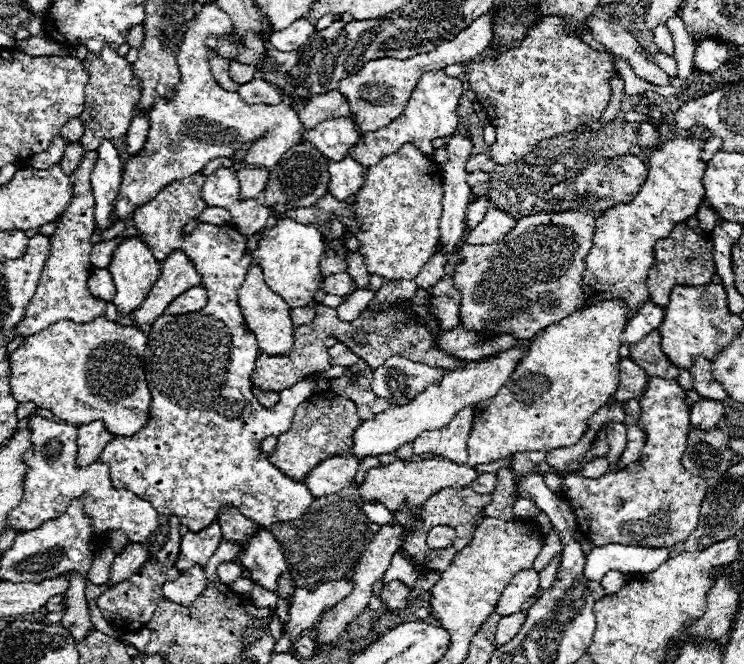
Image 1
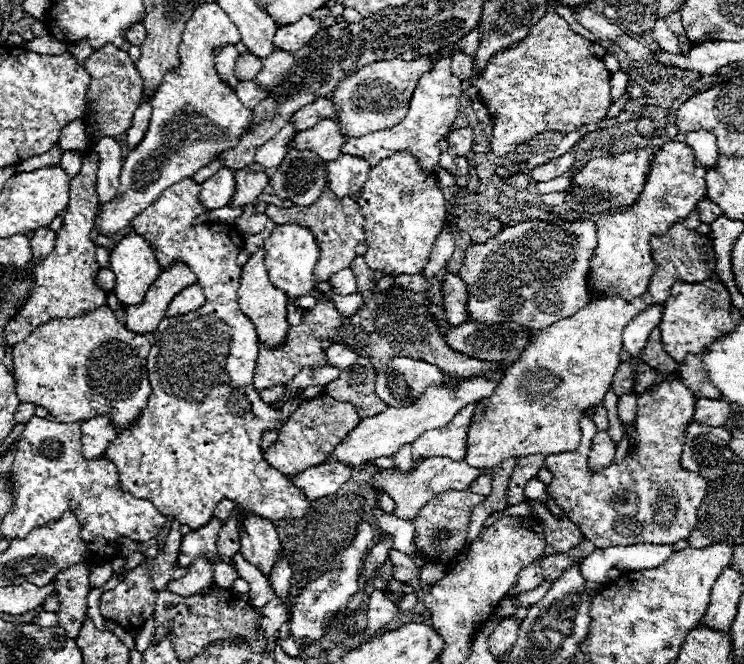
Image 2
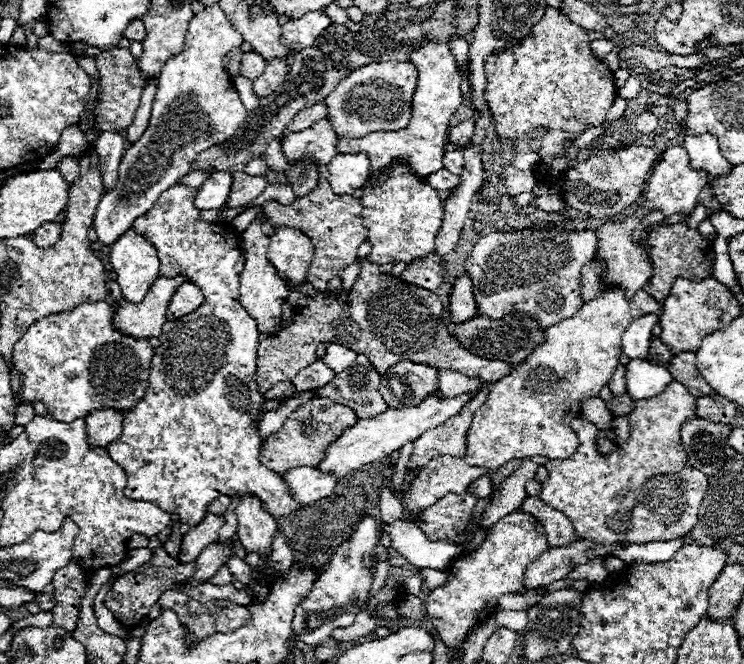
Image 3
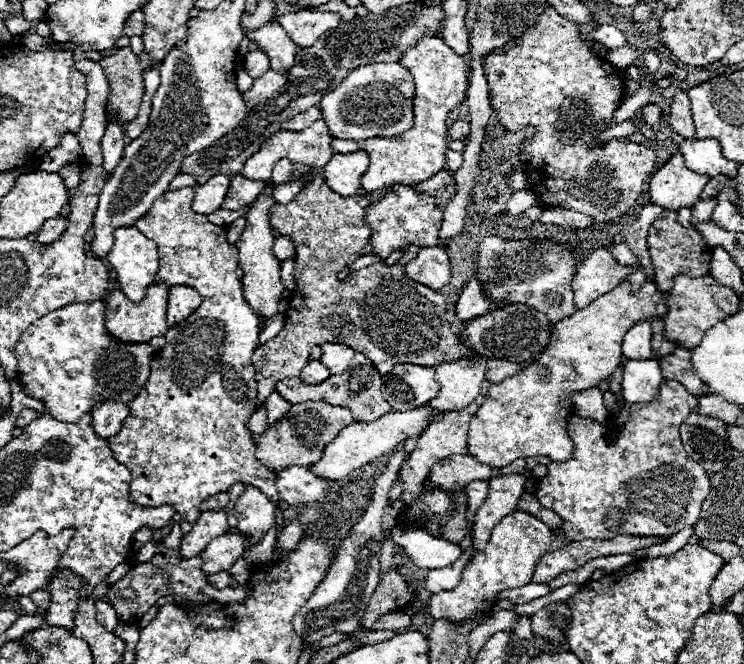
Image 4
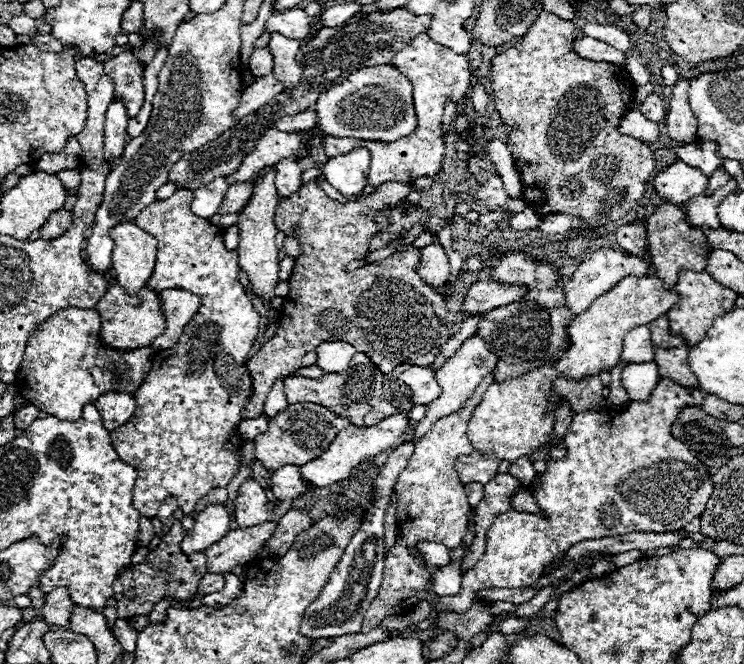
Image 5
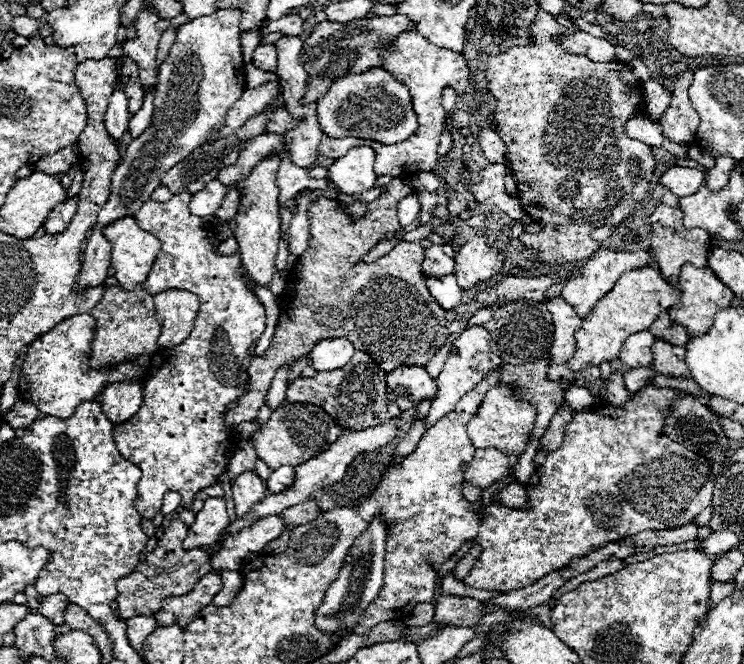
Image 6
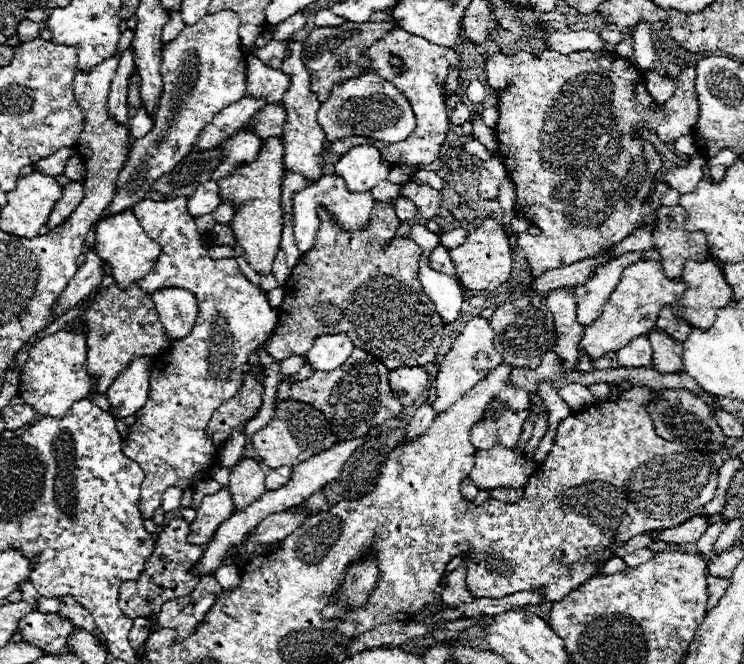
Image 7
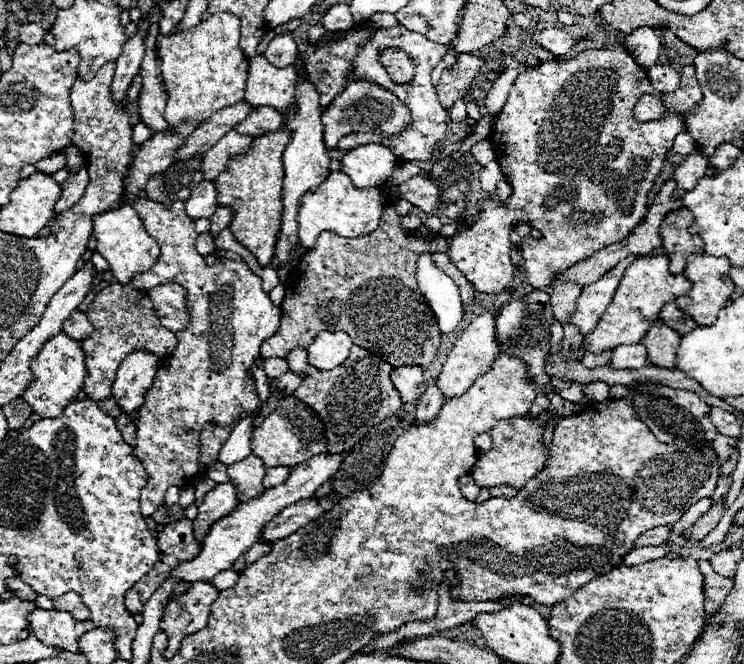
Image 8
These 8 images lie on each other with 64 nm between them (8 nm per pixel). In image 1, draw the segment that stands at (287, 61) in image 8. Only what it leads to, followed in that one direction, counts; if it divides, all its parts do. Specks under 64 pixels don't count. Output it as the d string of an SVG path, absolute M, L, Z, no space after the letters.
M230 62L230 76L236 84L246 84L254 78L256 68L248 66L248 64L240 64L240 62Z

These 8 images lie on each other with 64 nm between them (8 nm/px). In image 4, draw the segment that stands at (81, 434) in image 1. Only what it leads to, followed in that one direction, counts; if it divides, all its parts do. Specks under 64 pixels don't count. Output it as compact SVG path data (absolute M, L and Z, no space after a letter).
M98 402L92 408L92 412L94 412L94 430L98 432L98 436L106 436L108 440L110 436L116 436L130 408L128 404L122 402Z

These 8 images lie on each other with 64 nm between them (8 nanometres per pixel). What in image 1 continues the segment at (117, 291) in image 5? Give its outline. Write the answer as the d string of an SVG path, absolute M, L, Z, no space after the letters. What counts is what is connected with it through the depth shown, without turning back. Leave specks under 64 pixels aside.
M182 250L170 252L168 258L160 262L160 266L162 266L162 276L158 278L158 284L154 284L150 296L146 296L146 302L132 314L132 320L136 324L142 324L142 322L152 324L160 314L164 314L166 306L176 296L180 296L182 292L194 286L204 284L202 276L198 274L190 258Z

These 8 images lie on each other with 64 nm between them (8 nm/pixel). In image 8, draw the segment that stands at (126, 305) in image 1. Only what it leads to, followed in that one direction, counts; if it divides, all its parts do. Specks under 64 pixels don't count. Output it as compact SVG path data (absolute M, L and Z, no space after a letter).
M122 204L116 210L102 212L94 218L94 238L96 238L96 252L102 254L112 270L112 276L120 284L130 284L130 280L138 272L146 272L154 266L156 258L160 256L160 246L156 244L154 238L150 238L142 226L142 220L138 212L130 204Z

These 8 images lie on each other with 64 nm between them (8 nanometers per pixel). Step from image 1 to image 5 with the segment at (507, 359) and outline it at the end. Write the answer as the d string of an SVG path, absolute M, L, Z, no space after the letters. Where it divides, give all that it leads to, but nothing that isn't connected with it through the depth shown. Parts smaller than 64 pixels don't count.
M402 412L384 418L382 422L374 424L374 426L354 426L354 424L348 424L330 442L330 446L326 448L326 452L320 458L316 458L316 460L300 466L300 472L316 488L334 484L338 480L344 480L350 474L350 468L356 468L356 464L362 464L366 458L372 458L372 456L376 456L376 454L380 454L384 450L396 448L400 444L400 440L402 440L402 434L406 434L408 430L410 430L410 418L408 418L408 414L402 414Z

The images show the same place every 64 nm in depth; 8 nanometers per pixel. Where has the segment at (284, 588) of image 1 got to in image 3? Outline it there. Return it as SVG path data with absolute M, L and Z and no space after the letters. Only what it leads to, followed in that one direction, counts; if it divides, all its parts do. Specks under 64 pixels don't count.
M240 498L236 506L238 516L238 540L242 548L258 552L260 556L270 556L272 540L276 534L276 518L260 508L258 498Z

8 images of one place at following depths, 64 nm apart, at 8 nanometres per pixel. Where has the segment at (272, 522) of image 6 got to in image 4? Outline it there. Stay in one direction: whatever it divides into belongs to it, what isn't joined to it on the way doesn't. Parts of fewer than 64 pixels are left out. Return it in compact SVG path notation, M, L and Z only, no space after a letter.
M240 532L218 536L218 540L212 540L202 550L202 572L208 576L214 572L228 570L244 554L244 548L246 538Z

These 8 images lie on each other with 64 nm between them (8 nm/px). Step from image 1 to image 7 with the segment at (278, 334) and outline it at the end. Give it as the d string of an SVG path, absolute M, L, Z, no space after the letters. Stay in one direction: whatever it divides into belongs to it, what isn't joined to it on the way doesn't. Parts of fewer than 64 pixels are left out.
M266 138L258 158L252 164L240 166L232 176L220 180L220 196L222 200L232 200L236 216L230 222L236 244L244 250L242 256L250 264L250 268L264 276L272 272L272 262L280 248L282 234L282 206L280 206L280 180L284 170L284 142L282 138Z

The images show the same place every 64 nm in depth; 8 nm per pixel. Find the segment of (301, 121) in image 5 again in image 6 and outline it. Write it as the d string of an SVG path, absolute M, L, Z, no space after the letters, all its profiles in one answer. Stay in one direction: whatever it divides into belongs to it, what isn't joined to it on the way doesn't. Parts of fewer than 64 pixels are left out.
M276 110L270 118L270 122L266 124L266 132L276 132L276 134L284 134L290 128L296 128L296 124L300 124L300 120L294 120L286 110Z

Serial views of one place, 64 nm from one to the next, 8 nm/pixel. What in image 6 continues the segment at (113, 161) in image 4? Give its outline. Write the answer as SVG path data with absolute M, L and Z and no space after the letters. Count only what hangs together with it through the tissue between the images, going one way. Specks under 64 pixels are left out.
M116 84L114 94L110 96L108 110L106 110L106 120L104 120L110 138L114 138L116 142L120 142L124 138L124 134L128 132L128 120L130 120L128 100L126 100L126 94Z

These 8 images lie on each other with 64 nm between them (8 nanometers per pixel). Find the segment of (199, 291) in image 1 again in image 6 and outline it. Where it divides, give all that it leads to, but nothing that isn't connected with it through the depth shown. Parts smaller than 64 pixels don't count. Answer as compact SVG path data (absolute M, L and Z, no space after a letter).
M164 290L154 296L154 302L156 316L162 324L158 346L174 348L192 330L200 308L200 298L186 290Z

